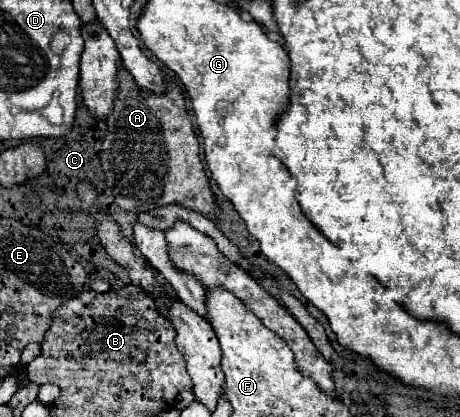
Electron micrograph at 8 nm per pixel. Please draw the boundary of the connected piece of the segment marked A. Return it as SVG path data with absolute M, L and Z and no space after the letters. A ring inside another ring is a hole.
M125 69L119 73L119 97L115 101L113 113L107 119L107 135L101 147L101 167L105 171L105 183L113 191L113 205L129 211L143 213L157 207L165 207L177 203L191 211L203 213L205 217L215 219L213 215L219 211L215 195L209 185L209 177L205 175L201 157L199 157L199 141L195 135L195 127L189 121L185 99L175 83L167 85L163 95L155 95L151 91L143 91L135 85L133 77L127 75Z

